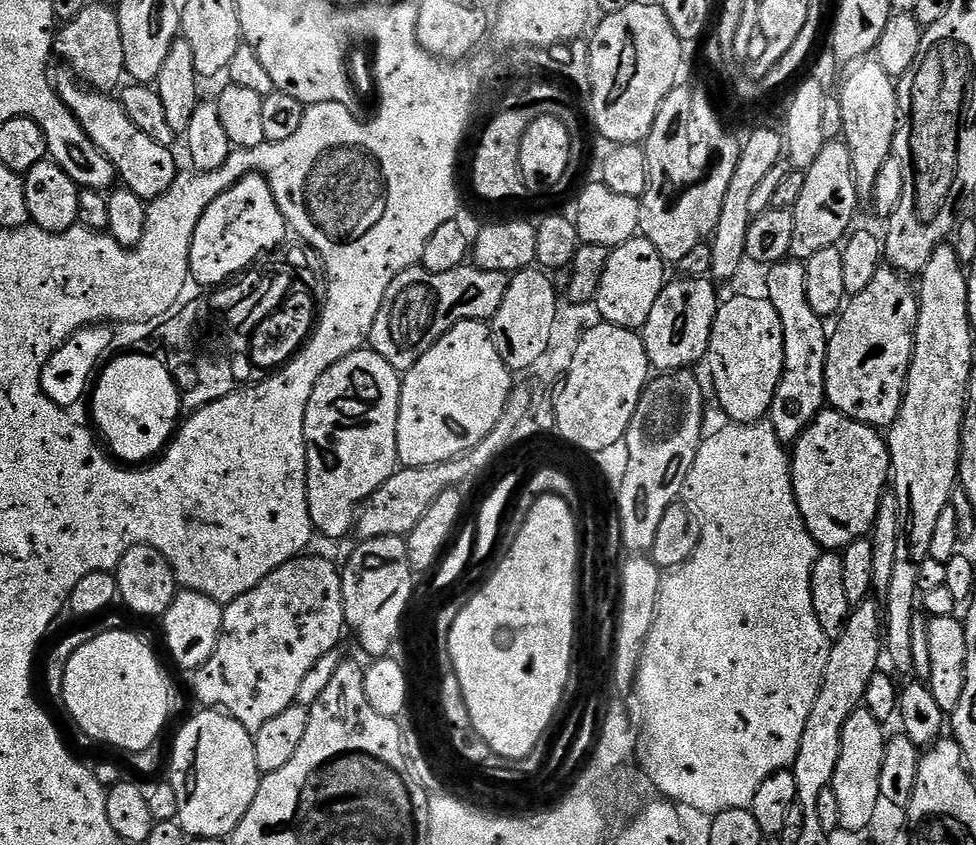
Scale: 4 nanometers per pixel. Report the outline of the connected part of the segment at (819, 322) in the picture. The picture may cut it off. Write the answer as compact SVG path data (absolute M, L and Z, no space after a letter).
M780 260L771 265L768 272L768 292L766 299L778 310L782 318L782 334L784 335L784 369L782 378L776 387L770 419L774 426L774 434L778 434L781 444L795 445L796 440L812 425L812 420L826 408L826 358L828 357L829 329L824 329L825 321L810 306L810 298L806 298L806 270L799 260Z

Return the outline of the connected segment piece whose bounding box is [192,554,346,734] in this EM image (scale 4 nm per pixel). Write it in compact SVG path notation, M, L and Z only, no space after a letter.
M301 554L296 556L290 562L286 562L282 566L278 566L269 576L262 578L262 582L258 582L258 586L254 586L254 590L250 590L246 594L242 594L242 598L234 598L234 602L230 602L224 608L224 628L220 631L218 638L218 646L214 646L214 654L210 654L210 658L201 666L195 669L192 680L192 688L196 691L196 696L201 700L203 707L208 710L219 710L233 716L238 722L242 722L242 726L246 726L246 730L255 733L262 730L265 722L270 722L270 718L282 714L282 710L289 708L291 704L296 703L296 695L300 689L302 681L306 679L306 673L315 666L318 658L323 658L325 654L337 651L341 646L340 639L343 638L344 632L346 636L346 625L344 622L344 603L342 602L342 582L340 581L342 572L339 567L331 559L328 560L324 556L308 556L309 554Z

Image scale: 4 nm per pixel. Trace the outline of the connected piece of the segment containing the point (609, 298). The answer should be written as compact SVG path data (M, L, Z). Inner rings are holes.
M637 234L633 240L622 242L617 248L611 249L594 301L596 309L600 311L601 321L640 330L666 283L664 268L666 261L658 254L654 242L647 240L643 234Z

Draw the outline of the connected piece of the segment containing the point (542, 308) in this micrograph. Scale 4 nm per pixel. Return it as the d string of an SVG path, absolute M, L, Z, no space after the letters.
M539 267L522 268L509 279L506 298L502 298L502 306L498 306L498 314L490 321L494 346L498 346L498 354L502 362L513 373L527 373L528 368L546 351L550 342L550 329L554 326L554 314L558 307L556 288L547 271Z

